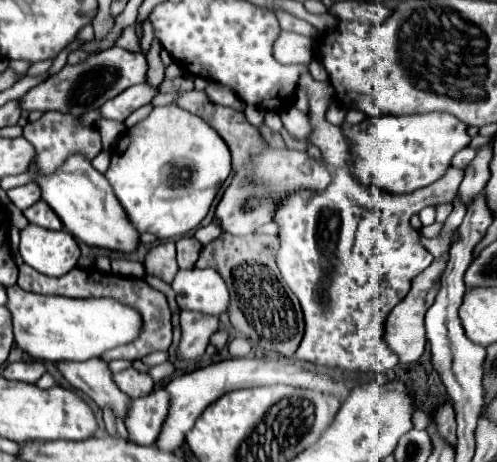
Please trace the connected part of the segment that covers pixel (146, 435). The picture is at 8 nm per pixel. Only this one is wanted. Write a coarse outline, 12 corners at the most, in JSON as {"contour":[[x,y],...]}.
{"contour":[[165,388],[133,399],[130,440],[154,444],[166,422]]}

